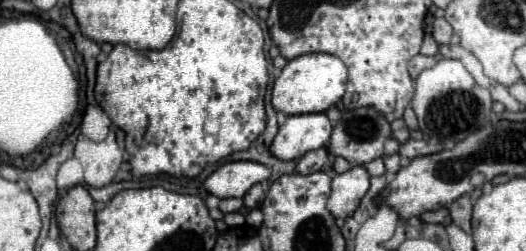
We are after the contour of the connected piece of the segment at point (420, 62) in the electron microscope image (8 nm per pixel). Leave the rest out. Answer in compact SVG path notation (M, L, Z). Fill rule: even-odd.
M417 54L409 60L409 74L411 78L417 78L425 68L431 68L437 60L433 56L423 56L423 54Z

